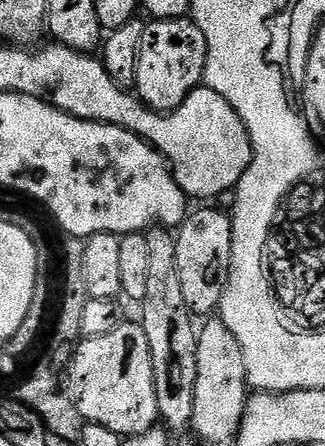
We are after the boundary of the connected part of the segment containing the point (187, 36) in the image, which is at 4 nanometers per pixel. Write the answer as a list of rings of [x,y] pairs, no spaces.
[[[153,19],[145,23],[138,54],[135,95],[156,112],[172,112],[195,88],[201,87],[207,57],[206,38],[202,38],[202,30],[198,30],[192,19]]]

